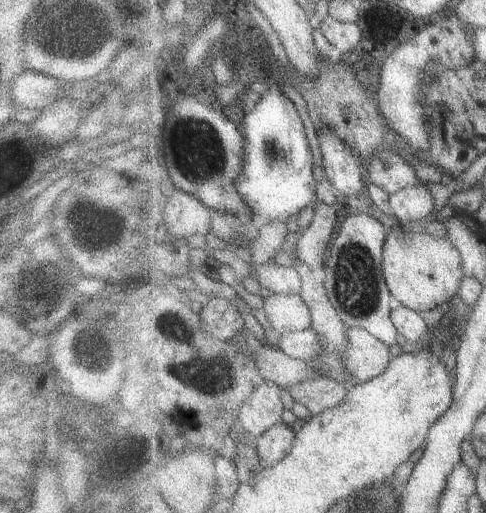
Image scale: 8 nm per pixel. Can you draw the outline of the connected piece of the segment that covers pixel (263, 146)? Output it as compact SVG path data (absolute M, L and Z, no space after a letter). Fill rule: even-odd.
M266 79L269 90L254 111L245 114L243 132L247 139L245 171L237 182L238 189L253 209L256 223L287 221L312 205L318 182L314 177L314 151L306 135L306 125L296 103L280 89L280 79Z

